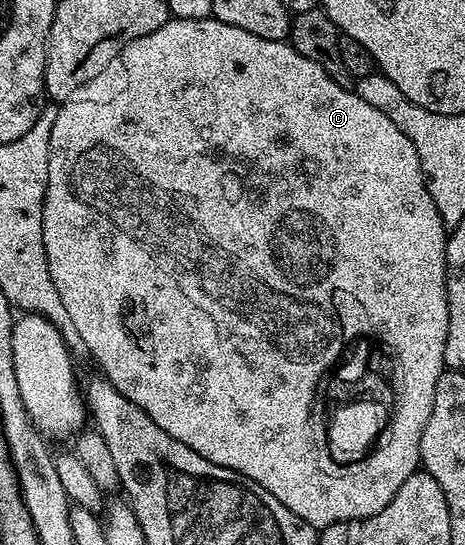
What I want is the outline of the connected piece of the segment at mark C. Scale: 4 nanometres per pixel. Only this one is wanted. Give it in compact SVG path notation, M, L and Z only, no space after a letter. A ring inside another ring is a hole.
M172 17L157 32L149 32L149 36L141 36L127 45L127 70L131 70L131 90L119 98L119 102L110 105L94 105L91 102L75 102L75 106L59 106L57 120L53 121L52 136L49 137L49 172L48 186L43 202L43 232L45 256L48 258L49 275L56 285L61 304L65 304L65 312L69 312L69 320L77 327L77 336L85 340L85 348L89 348L93 362L100 366L102 373L115 385L117 392L121 392L131 403L135 403L154 420L159 428L169 433L187 447L192 448L198 455L205 456L211 463L220 464L221 468L229 468L265 488L269 496L277 496L293 516L301 516L310 526L322 528L337 526L348 522L357 522L361 518L368 518L393 496L397 496L397 488L409 480L420 469L419 449L421 448L421 432L425 424L429 424L429 412L433 412L433 392L437 388L437 380L445 369L445 344L449 336L449 300L447 299L447 239L449 228L441 220L441 212L437 212L437 204L433 204L433 196L429 196L427 182L423 178L421 160L417 156L417 148L413 148L413 140L385 116L385 112L377 112L373 104L365 104L361 96L354 89L336 82L331 75L325 73L313 60L305 60L301 52L297 52L286 41L274 42L265 40L261 36L253 36L253 32L245 32L245 28L233 28L229 24L210 18L177 18ZM135 294L147 303L151 312L151 334L149 340L141 345L129 341L127 334L123 334L123 317L116 319L114 308L122 306L123 295ZM367 354L371 354L371 362L375 362L375 370L387 370L391 374L391 386L395 386L395 422L391 422L391 430L383 434L383 442L379 442L379 450L375 450L375 458L360 466L347 466L347 470L335 470L331 466L331 458L327 458L327 446L323 446L323 418L327 418L327 410L323 406L331 406L331 398L327 394L335 394L339 390L339 378L359 378L359 374L351 374L351 362L355 362L355 370L367 362Z

